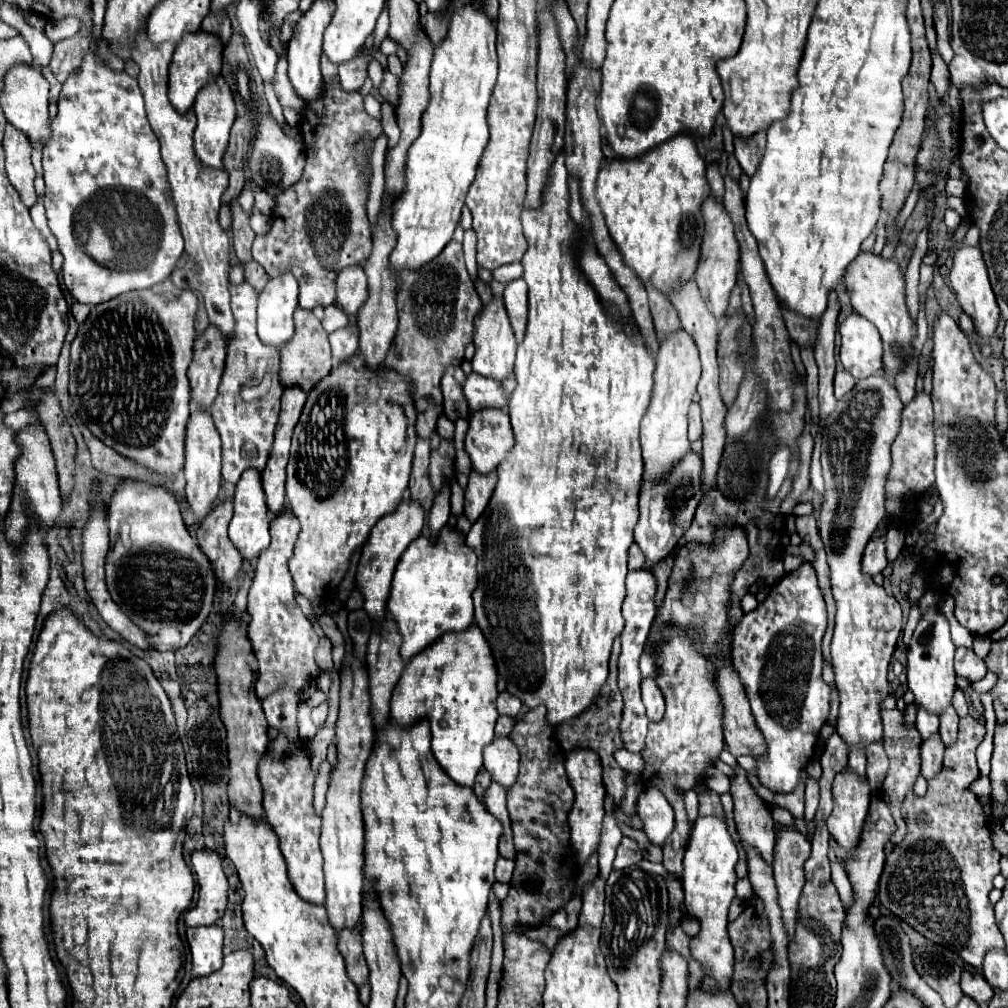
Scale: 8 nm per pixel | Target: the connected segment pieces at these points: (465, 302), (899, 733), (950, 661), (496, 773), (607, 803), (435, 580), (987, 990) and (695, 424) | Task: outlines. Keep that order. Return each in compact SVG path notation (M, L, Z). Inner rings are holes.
M458 225L452 241L430 263L420 269L404 269L398 289L398 331L384 359L386 367L396 369L402 375L410 375L414 381L414 401L418 409L416 433L428 439L442 413L440 379L448 365L460 365L464 361L464 349L472 341L474 315L480 313L482 301L474 289L474 283L466 271L462 255L464 229Z
M886 697L880 703L880 713L882 713L882 723L884 723L884 749L886 749L886 755L890 759L890 769L888 769L888 775L882 783L882 799L890 807L890 813L896 821L896 831L892 833L890 841L894 845L898 845L898 841L902 841L902 837L906 835L906 825L904 825L904 819L900 815L900 807L902 807L906 793L914 787L914 781L920 775L920 743L922 743L922 737L914 725L910 727L904 723L904 711L900 711L896 707L894 697Z
M938 607L926 609L920 617L912 641L908 645L908 687L914 693L916 701L932 713L942 713L950 703L956 689L956 673L954 673L954 643L950 639L950 627L946 617L938 611Z
M494 737L484 749L484 767L490 771L492 779L506 789L512 787L518 777L518 761L520 753L508 737Z
M606 794L604 800L605 816L602 835L600 835L600 845L598 845L598 855L600 855L600 875L608 877L610 871L614 869L614 853L618 847L618 841L622 841L622 833L618 829L618 821L612 817L611 810L614 806L614 800Z
M444 525L436 539L422 533L408 545L396 567L388 597L388 611L402 629L404 661L432 645L446 631L464 631L472 625L472 593L476 585L476 553L464 543L464 533L458 527Z
M964 971L962 973L962 991L964 995L972 997L976 1003L984 1003L984 1001L990 1001L990 997L994 995L994 989L988 985L988 981L976 973L976 971Z
M692 403L688 411L688 439L694 443L702 435L702 421L700 421L700 405Z

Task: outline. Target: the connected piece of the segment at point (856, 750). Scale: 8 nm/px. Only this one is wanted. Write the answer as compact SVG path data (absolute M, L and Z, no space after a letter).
M852 745L852 749L850 749L850 759L848 759L848 765L858 773L858 775L862 775L862 777L866 777L866 755L862 753L862 749L860 747L856 747L856 745Z

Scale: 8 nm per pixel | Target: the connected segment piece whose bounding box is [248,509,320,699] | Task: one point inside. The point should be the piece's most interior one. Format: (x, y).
(284, 642)

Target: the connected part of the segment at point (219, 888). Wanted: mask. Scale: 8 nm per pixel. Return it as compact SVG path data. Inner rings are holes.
M210 849L192 851L190 859L192 859L196 875L198 875L198 901L196 901L194 909L186 911L186 917L184 917L186 925L188 927L214 925L214 923L218 923L222 919L226 903L228 903L228 879L226 879L226 875L222 871L222 859L220 859L220 855L216 851L210 851Z

